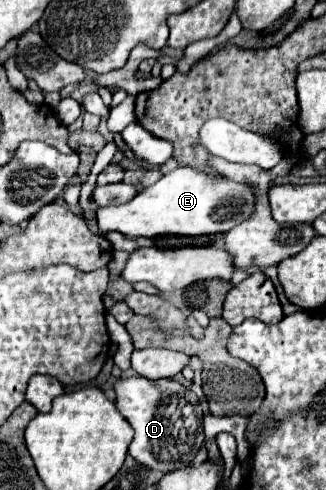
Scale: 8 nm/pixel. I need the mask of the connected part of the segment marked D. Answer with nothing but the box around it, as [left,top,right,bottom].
[114,376,204,472]

